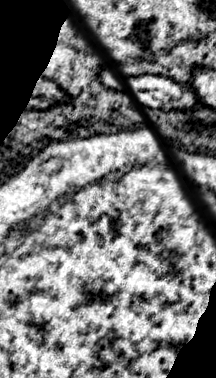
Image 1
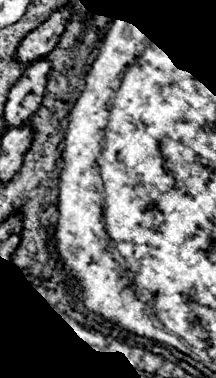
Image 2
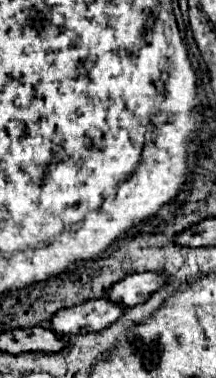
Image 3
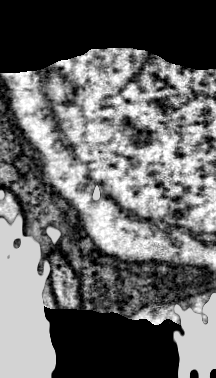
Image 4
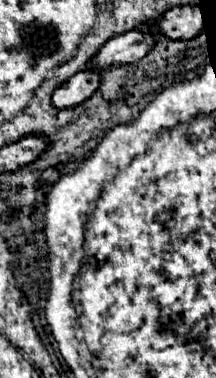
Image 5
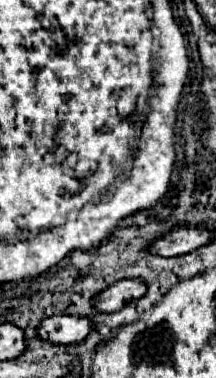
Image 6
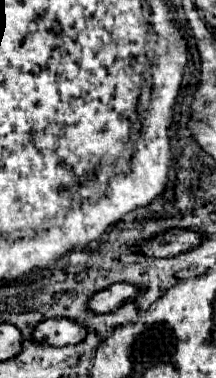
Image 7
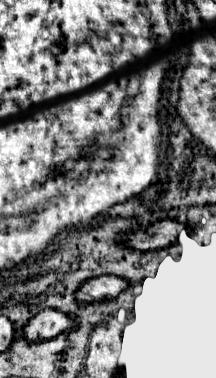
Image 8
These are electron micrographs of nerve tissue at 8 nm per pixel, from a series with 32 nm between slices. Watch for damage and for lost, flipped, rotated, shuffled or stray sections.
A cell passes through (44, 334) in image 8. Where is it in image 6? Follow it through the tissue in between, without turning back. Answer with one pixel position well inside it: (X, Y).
(62, 330)

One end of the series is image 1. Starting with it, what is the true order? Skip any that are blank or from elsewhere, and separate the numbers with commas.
1, 2, 3, 4, 5, 6, 7, 8

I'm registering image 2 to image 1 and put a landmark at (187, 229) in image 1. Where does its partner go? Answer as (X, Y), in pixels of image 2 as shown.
(173, 147)

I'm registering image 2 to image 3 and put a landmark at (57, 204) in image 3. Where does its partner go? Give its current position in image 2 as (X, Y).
(132, 141)

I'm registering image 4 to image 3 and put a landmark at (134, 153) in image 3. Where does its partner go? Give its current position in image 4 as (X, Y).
(144, 214)

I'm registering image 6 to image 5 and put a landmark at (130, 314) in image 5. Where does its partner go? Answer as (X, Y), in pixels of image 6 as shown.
(106, 62)

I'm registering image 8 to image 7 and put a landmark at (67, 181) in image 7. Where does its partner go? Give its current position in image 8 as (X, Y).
(60, 164)

